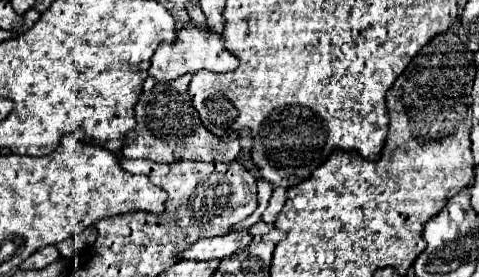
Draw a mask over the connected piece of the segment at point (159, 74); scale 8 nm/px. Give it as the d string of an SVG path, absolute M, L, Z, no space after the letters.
M190 20L186 24L178 24L176 44L162 43L154 52L150 76L154 76L158 82L168 82L182 74L194 74L202 68L212 72L232 72L238 68L238 58L224 46L224 38L220 34L212 34L210 28L202 30Z

